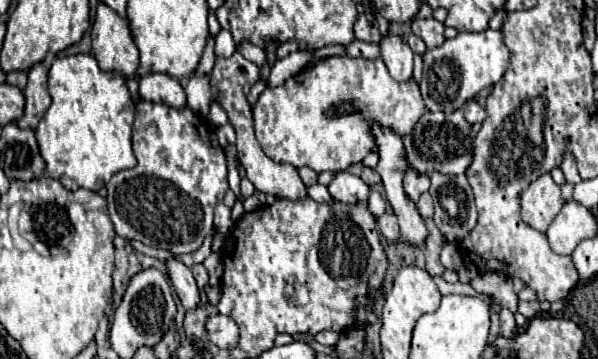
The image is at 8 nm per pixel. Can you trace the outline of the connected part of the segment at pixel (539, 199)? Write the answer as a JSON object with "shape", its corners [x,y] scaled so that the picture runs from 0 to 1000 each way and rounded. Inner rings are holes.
{"shape":[[[905,487],[898,504],[885,515],[885,526],[871,543],[871,610],[891,638],[911,649],[938,588],[938,526],[921,499],[921,487]]]}

